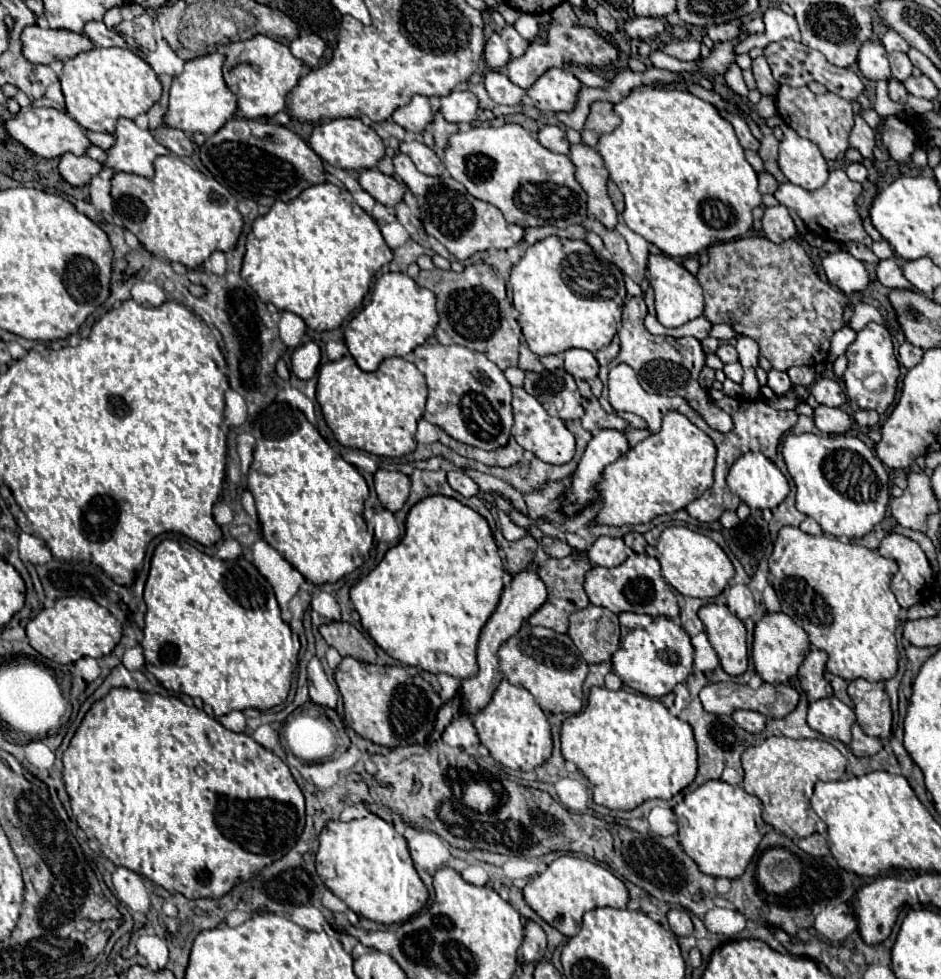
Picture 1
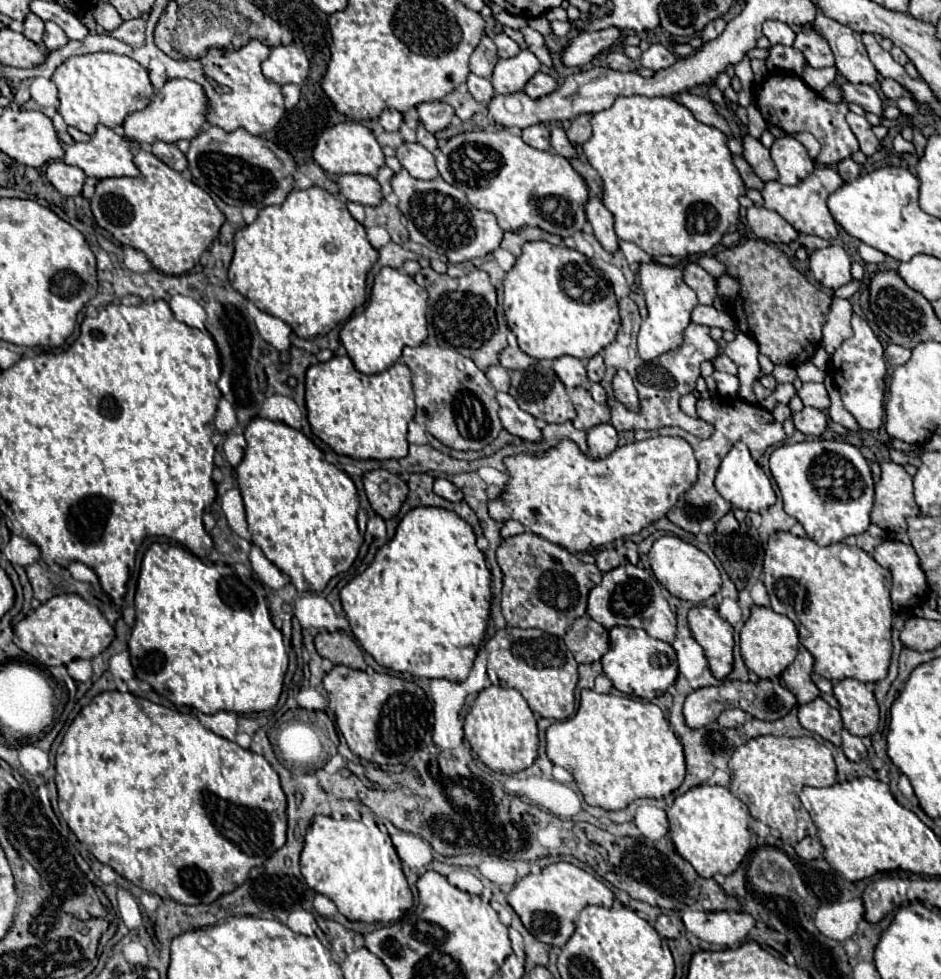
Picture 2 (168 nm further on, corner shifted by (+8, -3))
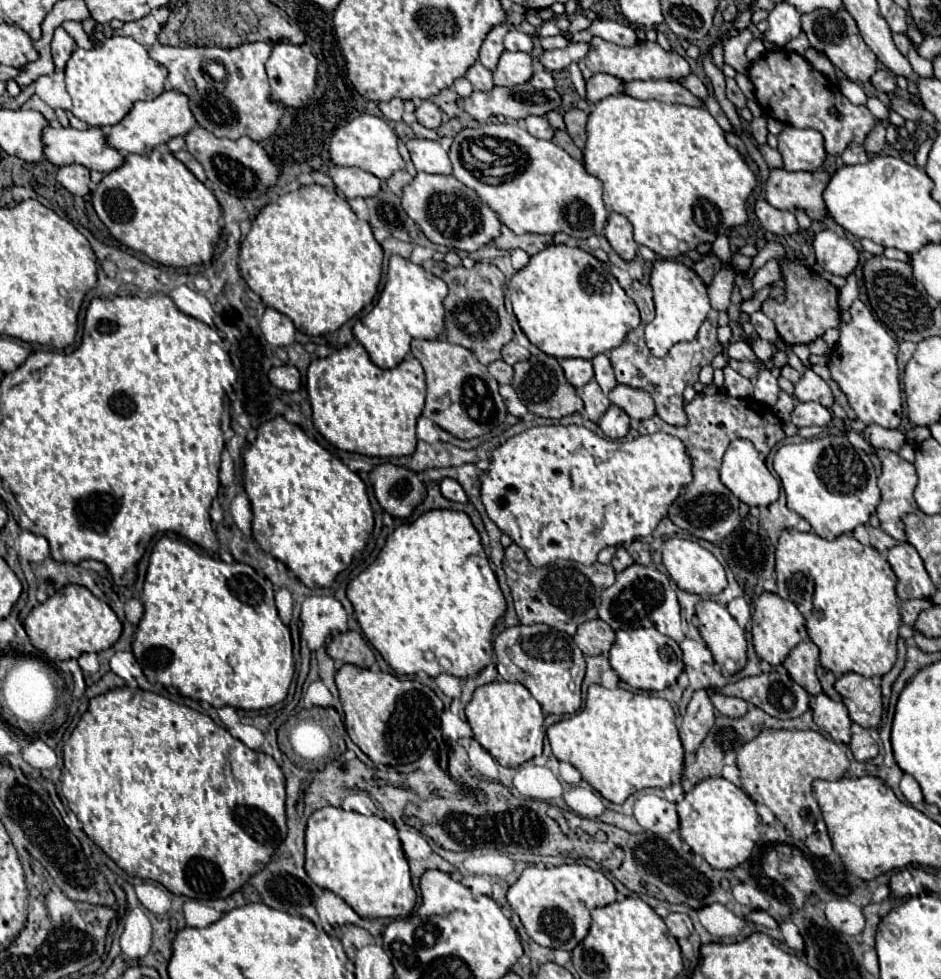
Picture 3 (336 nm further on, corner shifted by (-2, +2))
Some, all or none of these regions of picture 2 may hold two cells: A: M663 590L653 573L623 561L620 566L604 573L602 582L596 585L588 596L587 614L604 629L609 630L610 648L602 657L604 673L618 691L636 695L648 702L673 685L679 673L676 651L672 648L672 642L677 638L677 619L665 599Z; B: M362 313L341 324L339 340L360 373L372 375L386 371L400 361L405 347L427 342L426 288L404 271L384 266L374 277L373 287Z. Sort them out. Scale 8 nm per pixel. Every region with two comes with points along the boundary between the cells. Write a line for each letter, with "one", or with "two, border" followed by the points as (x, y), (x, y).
A: two, border (609, 630), (613, 626), (639, 627), (652, 636), (671, 644)
B: one

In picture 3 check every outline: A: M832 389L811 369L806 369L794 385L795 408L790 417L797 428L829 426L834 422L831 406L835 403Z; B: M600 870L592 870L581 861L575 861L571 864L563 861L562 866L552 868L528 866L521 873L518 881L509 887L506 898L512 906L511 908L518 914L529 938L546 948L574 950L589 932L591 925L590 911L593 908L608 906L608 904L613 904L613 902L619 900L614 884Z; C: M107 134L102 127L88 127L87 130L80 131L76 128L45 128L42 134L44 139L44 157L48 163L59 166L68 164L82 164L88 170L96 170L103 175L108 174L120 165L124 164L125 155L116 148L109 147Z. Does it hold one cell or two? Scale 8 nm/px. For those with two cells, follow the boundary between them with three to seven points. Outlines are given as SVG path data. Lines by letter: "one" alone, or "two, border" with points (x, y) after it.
A: two, border (796, 402), (798, 400), (801, 402), (818, 401), (830, 409)
B: one
C: one

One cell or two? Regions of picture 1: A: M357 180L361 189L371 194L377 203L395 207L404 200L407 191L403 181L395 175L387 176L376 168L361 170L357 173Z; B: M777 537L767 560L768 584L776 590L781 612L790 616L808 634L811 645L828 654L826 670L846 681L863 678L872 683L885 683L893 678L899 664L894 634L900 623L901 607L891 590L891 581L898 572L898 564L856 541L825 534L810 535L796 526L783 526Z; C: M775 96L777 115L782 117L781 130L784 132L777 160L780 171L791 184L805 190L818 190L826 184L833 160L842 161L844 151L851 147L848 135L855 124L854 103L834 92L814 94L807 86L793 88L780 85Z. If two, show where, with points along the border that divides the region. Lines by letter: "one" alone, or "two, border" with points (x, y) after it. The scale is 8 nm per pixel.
A: one
B: one
C: two, border (783, 123), (800, 136), (810, 139), (830, 163)

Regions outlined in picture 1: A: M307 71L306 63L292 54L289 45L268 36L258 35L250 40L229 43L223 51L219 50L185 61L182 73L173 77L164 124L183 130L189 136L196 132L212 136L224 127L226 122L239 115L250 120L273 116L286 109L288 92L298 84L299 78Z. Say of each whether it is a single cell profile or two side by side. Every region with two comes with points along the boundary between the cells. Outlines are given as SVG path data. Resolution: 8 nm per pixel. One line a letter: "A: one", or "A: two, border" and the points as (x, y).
A: two, border (223, 51), (225, 59), (222, 75), (225, 83), (237, 95), (238, 115)

